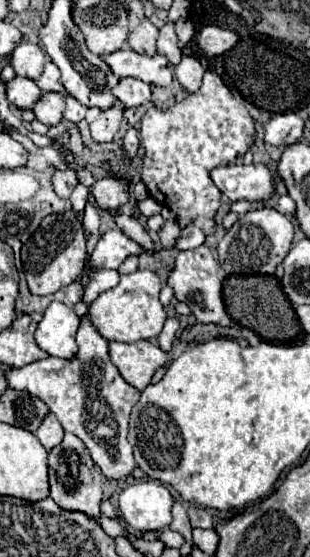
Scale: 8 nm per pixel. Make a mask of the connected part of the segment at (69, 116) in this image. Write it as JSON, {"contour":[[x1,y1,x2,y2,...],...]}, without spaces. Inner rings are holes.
{"contour":[[65,93,65,101,67,101,67,109,65,109,63,117,65,117,67,121,71,121,71,123,79,123,79,121,85,117,87,107,81,105,77,99,73,99,73,97,67,95,67,93]]}

